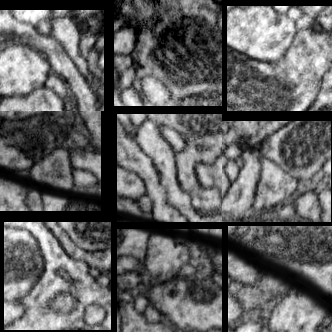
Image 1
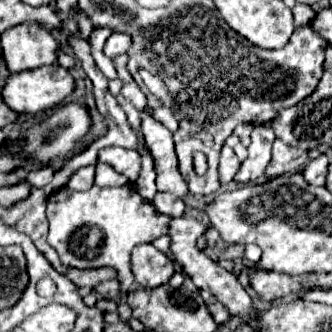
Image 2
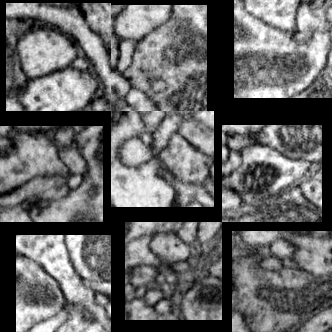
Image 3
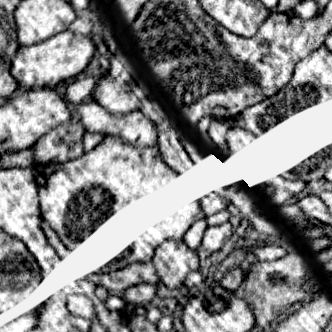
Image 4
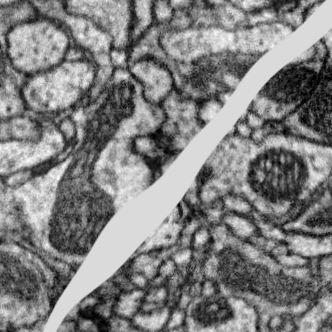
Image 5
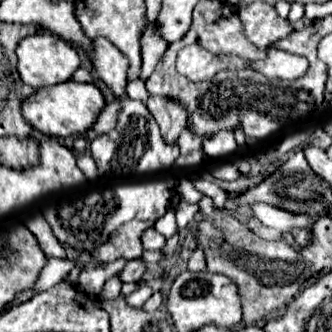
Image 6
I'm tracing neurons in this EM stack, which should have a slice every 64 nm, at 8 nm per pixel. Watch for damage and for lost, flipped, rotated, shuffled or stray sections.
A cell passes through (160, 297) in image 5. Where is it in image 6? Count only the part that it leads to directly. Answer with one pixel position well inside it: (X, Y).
(134, 271)

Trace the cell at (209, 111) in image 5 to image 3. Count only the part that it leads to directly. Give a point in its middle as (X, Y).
(209, 116)

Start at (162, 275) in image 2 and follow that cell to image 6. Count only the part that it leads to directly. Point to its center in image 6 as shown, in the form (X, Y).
(152, 240)

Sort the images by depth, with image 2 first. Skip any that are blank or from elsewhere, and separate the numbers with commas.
2, 1, 4, 3, 6, 5

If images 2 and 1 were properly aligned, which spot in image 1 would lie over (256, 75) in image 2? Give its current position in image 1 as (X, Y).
(257, 92)

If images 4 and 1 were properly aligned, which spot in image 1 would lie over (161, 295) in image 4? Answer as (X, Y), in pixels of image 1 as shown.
(153, 283)

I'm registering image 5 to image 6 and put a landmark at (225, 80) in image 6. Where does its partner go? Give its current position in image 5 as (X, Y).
(208, 58)

